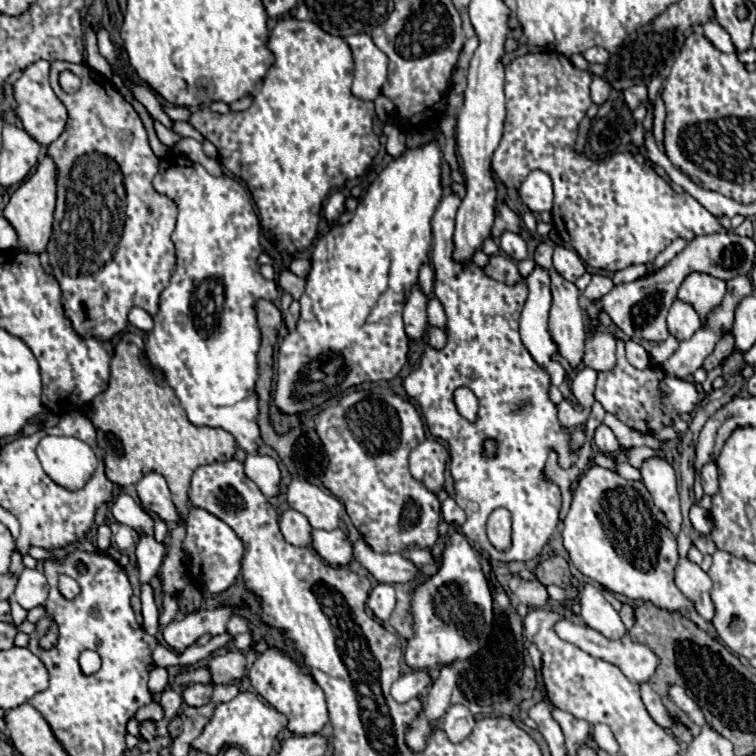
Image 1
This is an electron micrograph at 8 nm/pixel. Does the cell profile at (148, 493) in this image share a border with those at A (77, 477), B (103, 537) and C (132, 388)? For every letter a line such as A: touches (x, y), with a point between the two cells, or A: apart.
A: apart
B: apart
C: touches (167, 487)

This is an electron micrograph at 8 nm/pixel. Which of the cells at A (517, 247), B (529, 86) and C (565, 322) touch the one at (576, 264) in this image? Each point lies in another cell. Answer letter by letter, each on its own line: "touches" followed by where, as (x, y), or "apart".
A: apart
B: touches (578, 255)
C: touches (561, 276)

